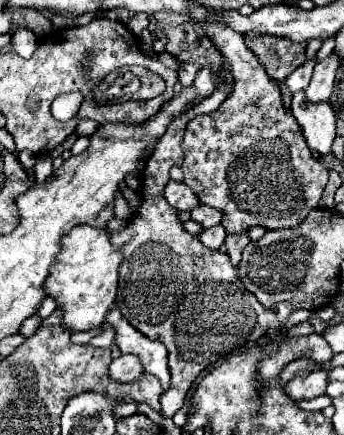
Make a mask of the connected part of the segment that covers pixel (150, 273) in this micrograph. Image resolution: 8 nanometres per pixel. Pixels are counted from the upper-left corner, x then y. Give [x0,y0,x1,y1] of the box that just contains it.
[111,81,310,418]

